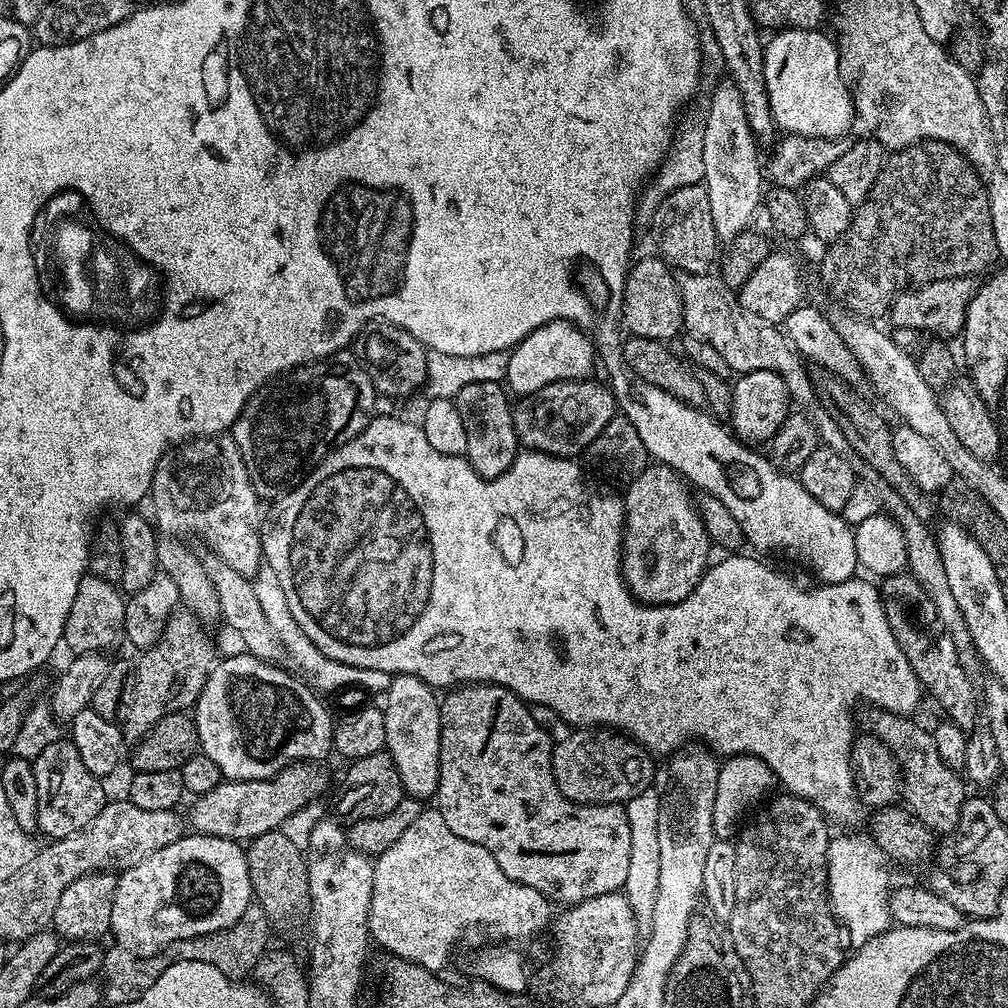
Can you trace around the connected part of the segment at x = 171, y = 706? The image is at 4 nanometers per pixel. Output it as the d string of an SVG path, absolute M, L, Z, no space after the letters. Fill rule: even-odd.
M177 610L166 622L155 646L141 655L144 657L140 665L134 668L136 697L133 700L131 697L122 716L125 741L140 741L167 712L183 712L195 705L214 663L212 640L204 630L205 625L197 620L195 614Z

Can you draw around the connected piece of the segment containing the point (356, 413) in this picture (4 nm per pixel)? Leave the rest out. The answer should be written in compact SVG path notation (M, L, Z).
M352 350L337 352L329 360L318 360L315 364L293 368L291 372L285 372L259 388L248 399L240 411L240 417L230 429L232 440L242 454L242 462L246 462L246 474L250 474L252 489L257 497L275 502L292 488L297 488L334 448L342 447L366 430L372 417L377 415L376 401L378 395L368 371Z

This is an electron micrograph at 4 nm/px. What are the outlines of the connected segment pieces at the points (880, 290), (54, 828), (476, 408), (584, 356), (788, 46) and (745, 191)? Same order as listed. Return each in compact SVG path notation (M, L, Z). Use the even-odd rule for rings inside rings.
M939 140L920 141L917 144L911 144L910 147L893 151L885 159L885 164L878 174L874 186L871 187L870 194L860 205L853 209L851 225L846 234L829 245L825 251L827 252L822 260L820 270L831 294L838 301L856 311L853 313L866 318L874 316L874 313L880 311L883 307L885 309L891 303L892 297L907 287L928 284L930 281L953 280L956 277L966 276L970 278L986 269L993 261L996 262L999 257L997 239L994 238L993 224L990 218L988 192L983 186L983 179L979 171L972 167L967 157L961 155L956 148Z
M59 738L50 742L40 754L31 761L36 779L36 794L38 796L38 814L36 815L36 827L42 833L48 835L49 841L61 840L86 826L102 810L106 803L104 788L101 781L82 763L82 757L78 755L78 746L72 744L71 739Z
M474 382L471 386L462 386L454 397L458 406L458 414L462 414L462 427L466 430L466 459L484 480L497 480L506 470L510 470L512 463L518 455L518 441L514 430L514 418L512 417L513 401L510 399L505 385L501 382Z
M552 320L509 351L504 380L513 395L525 397L554 382L587 379L593 375L594 366L596 368L596 346L591 337L568 320Z
M787 27L769 35L764 50L764 85L768 91L768 101L772 117L776 120L777 129L781 133L794 136L810 136L813 138L840 138L845 135L848 123L854 120L854 96L844 85L844 80L836 71L841 71L842 61L840 58L837 41L826 35L819 29L803 29ZM816 48L824 56L828 56L828 64L816 64Z
M726 78L712 92L712 105L703 117L704 146L702 162L706 162L703 186L710 198L710 214L714 217L716 239L731 242L738 234L749 231L752 215L762 204L766 176L762 171L762 156L756 153L758 141L744 109L744 98L731 79Z

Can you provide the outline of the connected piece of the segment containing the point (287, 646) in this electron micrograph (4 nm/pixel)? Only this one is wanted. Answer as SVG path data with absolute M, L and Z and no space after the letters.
M267 566L259 568L252 580L252 585L254 594L258 594L262 614L266 614L266 619L270 622L270 630L274 630L274 634L278 634L278 642L282 642L285 657L289 661L292 659L304 671L303 679L313 689L319 690L321 693L336 692L339 688L352 687L365 688L368 692L379 692L379 694L388 691L394 677L393 673L386 670L366 670L338 662L334 658L322 654L322 650L318 650L318 646L314 646L314 642L310 642L310 638L306 638L306 630L302 630L302 626L298 626L298 622L294 622L294 614L290 614L290 602L286 602L286 594L282 591L282 586L278 582L278 574L274 574L274 570L270 570Z

